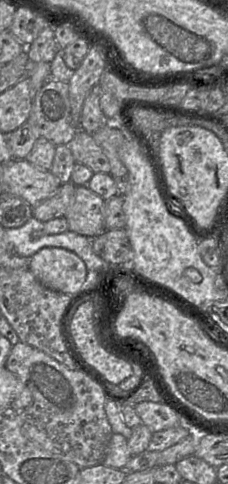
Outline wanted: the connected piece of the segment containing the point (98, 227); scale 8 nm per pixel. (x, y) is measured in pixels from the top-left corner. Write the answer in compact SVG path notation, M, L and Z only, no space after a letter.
M87 185L76 186L73 201L64 217L70 231L89 238L110 231L105 230L105 200Z

